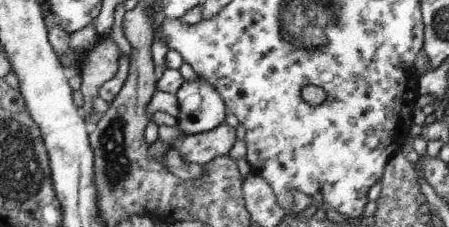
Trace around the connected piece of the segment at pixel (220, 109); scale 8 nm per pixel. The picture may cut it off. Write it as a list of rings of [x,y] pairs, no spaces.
[[[197,77],[193,82],[184,81],[176,94],[179,103],[177,126],[186,135],[214,129],[227,114],[225,103],[216,88]]]

